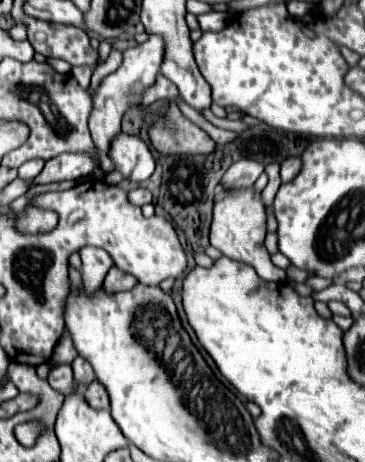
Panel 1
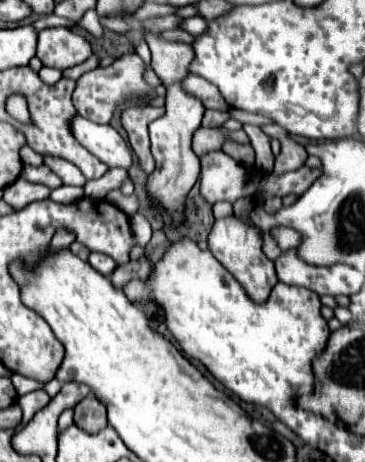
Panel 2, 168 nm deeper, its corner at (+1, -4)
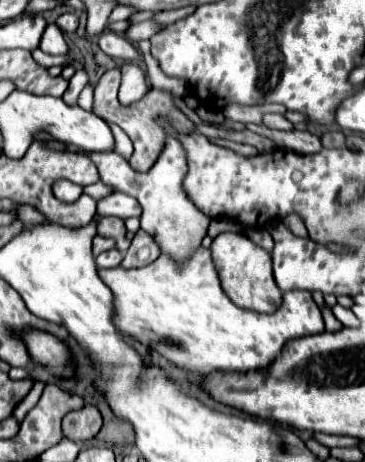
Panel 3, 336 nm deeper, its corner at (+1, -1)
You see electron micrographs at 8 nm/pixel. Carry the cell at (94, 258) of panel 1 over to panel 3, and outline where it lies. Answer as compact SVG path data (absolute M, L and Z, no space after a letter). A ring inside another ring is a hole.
M111 249L111 251L105 251L97 257L97 267L101 267L101 269L117 267L117 265L121 265L121 261L123 261L123 253L119 253L117 249Z

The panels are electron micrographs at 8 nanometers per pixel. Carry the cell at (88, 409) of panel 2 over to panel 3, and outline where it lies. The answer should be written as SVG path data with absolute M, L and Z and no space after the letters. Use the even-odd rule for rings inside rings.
M85 405L79 411L67 413L63 419L63 433L67 439L75 443L85 443L91 441L99 429L101 429L101 413L93 405Z

